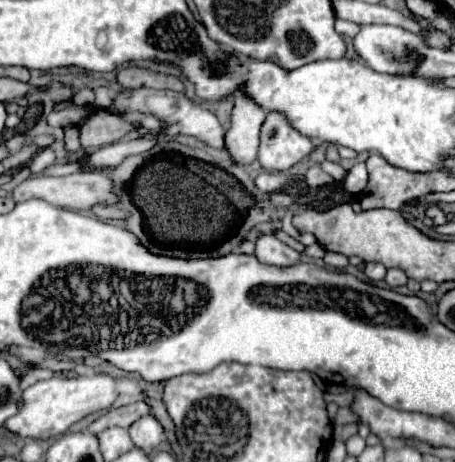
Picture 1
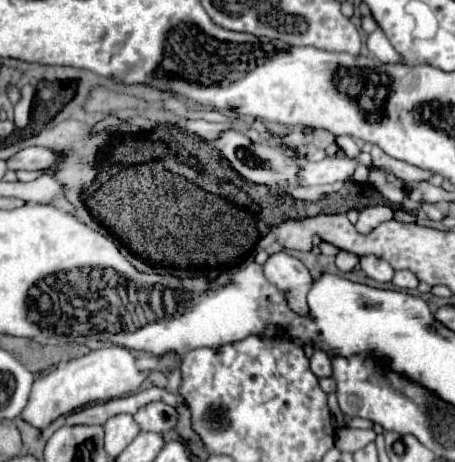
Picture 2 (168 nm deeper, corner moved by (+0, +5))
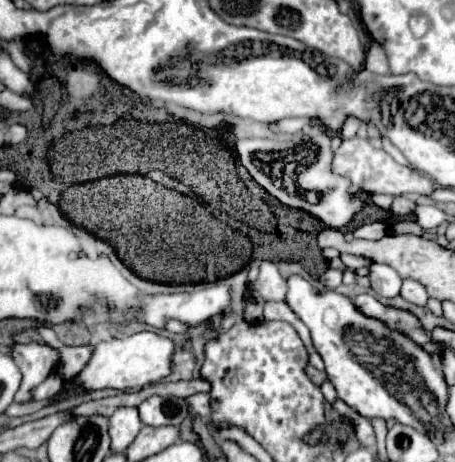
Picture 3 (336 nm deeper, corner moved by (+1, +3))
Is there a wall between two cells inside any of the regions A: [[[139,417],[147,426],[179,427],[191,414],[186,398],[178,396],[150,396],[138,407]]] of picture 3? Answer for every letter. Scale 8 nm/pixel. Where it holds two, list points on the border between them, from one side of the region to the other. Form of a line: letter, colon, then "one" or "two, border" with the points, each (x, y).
A: one

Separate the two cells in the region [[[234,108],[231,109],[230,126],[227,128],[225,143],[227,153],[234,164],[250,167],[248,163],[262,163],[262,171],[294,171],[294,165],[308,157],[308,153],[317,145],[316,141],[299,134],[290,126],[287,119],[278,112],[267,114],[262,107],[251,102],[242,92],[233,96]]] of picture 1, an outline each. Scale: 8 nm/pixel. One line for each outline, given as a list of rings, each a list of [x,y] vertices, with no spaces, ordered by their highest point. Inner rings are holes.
[[[242,92],[234,94],[233,101],[230,126],[225,136],[226,149],[234,164],[248,168],[248,163],[256,163],[261,127],[267,113]]]
[[[273,112],[262,124],[256,163],[262,163],[262,171],[294,171],[294,165],[308,157],[314,145],[316,141],[299,134],[282,114]]]

